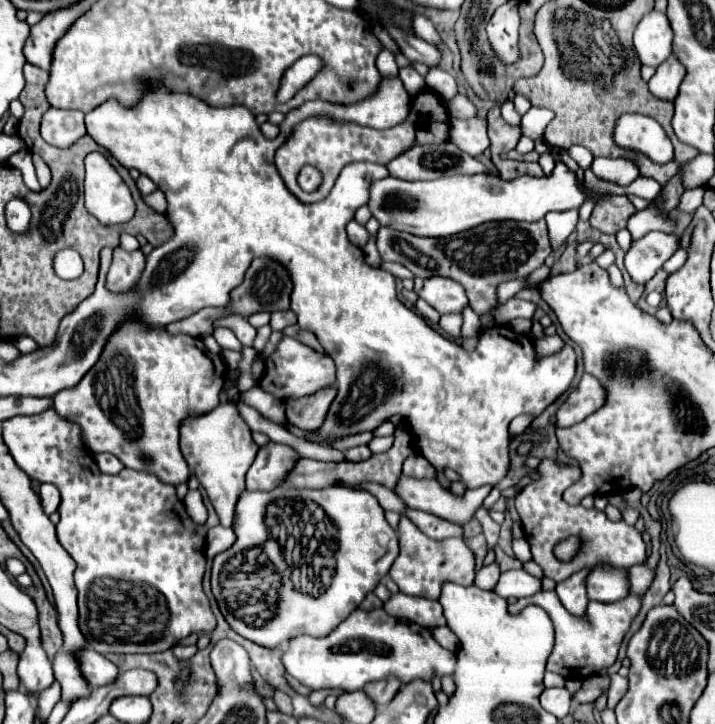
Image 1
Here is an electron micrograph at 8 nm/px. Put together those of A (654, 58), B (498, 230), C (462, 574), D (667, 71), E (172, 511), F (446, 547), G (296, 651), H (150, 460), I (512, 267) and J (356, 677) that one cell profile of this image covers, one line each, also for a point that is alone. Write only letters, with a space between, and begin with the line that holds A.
A
B I
C F
D
E
G J
H

